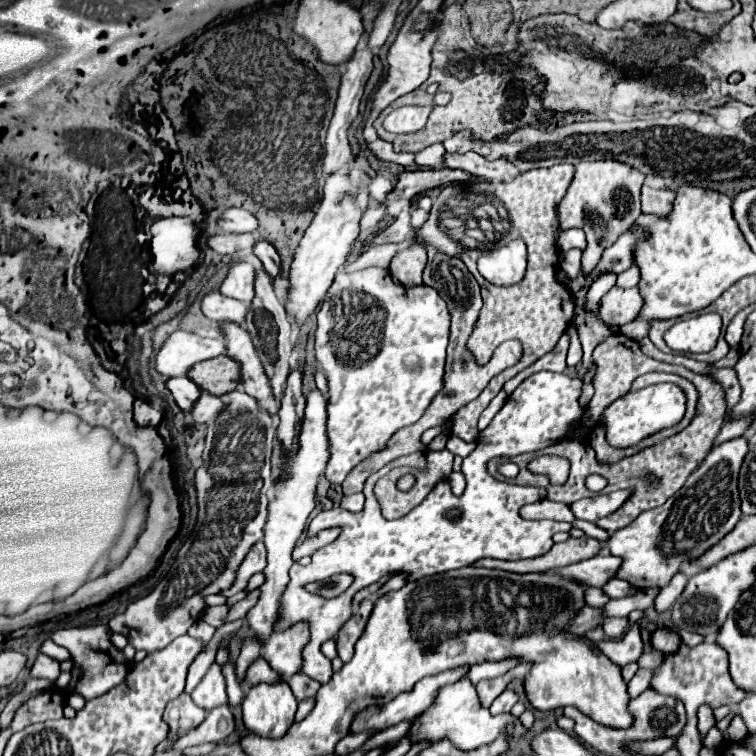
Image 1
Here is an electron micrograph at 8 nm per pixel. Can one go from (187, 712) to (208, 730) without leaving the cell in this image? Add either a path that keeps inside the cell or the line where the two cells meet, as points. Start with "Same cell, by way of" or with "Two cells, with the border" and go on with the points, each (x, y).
Two cells, with the border (167, 738), (170, 740), (177, 740), (182, 736), (185, 736), (188, 732), (190, 732), (190, 730), (197, 728), (206, 719), (207, 711)

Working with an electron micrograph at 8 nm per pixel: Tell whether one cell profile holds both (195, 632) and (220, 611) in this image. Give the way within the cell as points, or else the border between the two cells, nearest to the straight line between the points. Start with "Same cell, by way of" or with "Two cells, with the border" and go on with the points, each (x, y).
Two cells, with the border (200, 618), (204, 620), (204, 622), (210, 623), (212, 626), (214, 626), (214, 628), (217, 629)

